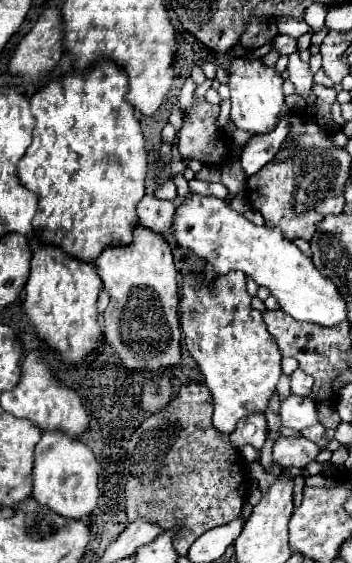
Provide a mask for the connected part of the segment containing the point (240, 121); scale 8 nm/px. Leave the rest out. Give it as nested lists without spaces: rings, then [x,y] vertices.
[[[236,57],[228,71],[228,87],[230,87],[230,101],[232,113],[230,119],[238,129],[256,133],[270,133],[278,125],[280,111],[284,107],[284,93],[282,93],[282,77],[274,71],[274,67],[264,67],[258,59],[246,61]]]

